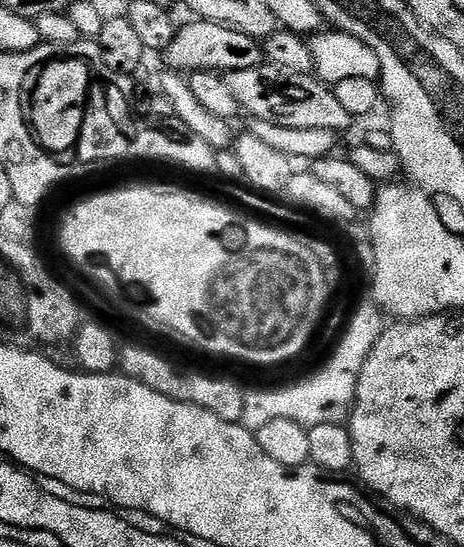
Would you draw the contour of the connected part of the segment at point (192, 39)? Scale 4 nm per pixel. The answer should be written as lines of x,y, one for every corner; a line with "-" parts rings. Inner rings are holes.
200,18
194,24
182,23
177,29
171,46
165,49
163,59
170,69
182,74
194,72
238,72
259,68
263,63
262,41
251,38
251,34
243,34
238,28
230,28
227,24
217,24
213,20

